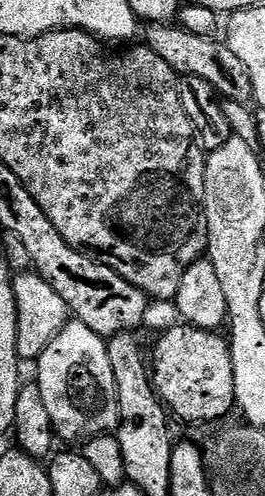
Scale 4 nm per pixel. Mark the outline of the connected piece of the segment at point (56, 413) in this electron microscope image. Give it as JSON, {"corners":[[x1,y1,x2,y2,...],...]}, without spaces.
{"corners":[[77,319,67,320,66,326,48,343,36,362,36,384,44,395,48,419,52,419,55,438,85,443,91,437,110,435,120,424,120,403,116,395,116,375,108,363,106,341,92,327]]}

